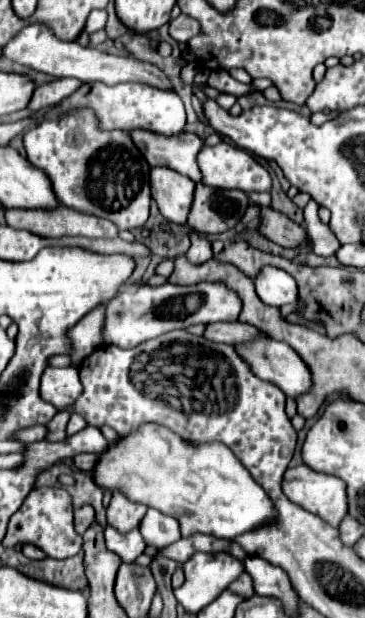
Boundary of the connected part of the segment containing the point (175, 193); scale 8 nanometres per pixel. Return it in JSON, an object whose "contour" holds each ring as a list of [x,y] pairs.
{"contour":[[[151,169],[151,197],[167,221],[185,225],[193,203],[193,191],[195,183],[173,169]]]}

